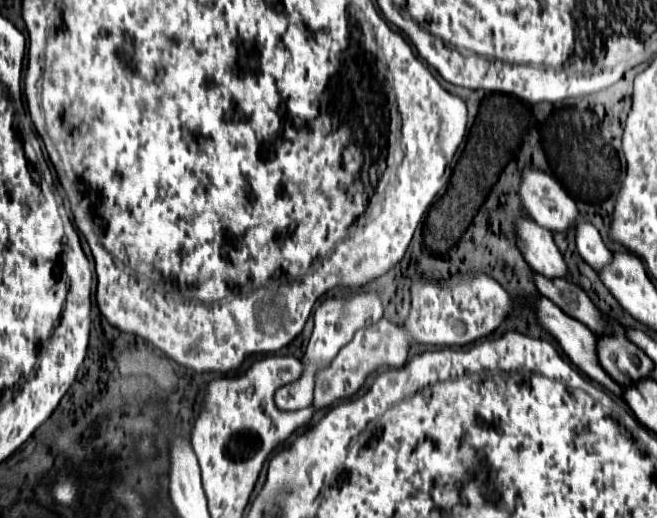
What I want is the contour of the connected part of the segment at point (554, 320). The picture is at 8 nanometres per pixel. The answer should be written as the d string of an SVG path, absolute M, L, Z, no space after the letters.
M542 296L536 300L534 310L536 310L536 316L538 316L538 320L542 322L542 326L560 342L562 350L566 352L566 356L570 358L570 362L572 362L574 366L578 366L578 370L582 370L590 380L602 384L602 386L604 386L606 390L610 390L612 394L622 396L622 386L616 384L616 382L608 376L608 372L598 364L598 352L596 352L598 338L594 336L594 332L590 332L590 328L586 328L582 322L578 322L578 320L566 316L554 302L550 302L548 298L542 298Z

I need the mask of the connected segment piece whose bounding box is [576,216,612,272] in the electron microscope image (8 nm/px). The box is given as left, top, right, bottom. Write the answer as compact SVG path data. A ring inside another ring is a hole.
M578 216L576 220L576 246L584 262L588 262L596 272L606 268L612 260L612 252L600 238L598 230L590 222L586 222L582 216Z

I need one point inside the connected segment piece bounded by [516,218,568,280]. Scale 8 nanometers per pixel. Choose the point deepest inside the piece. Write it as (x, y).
(536, 244)

